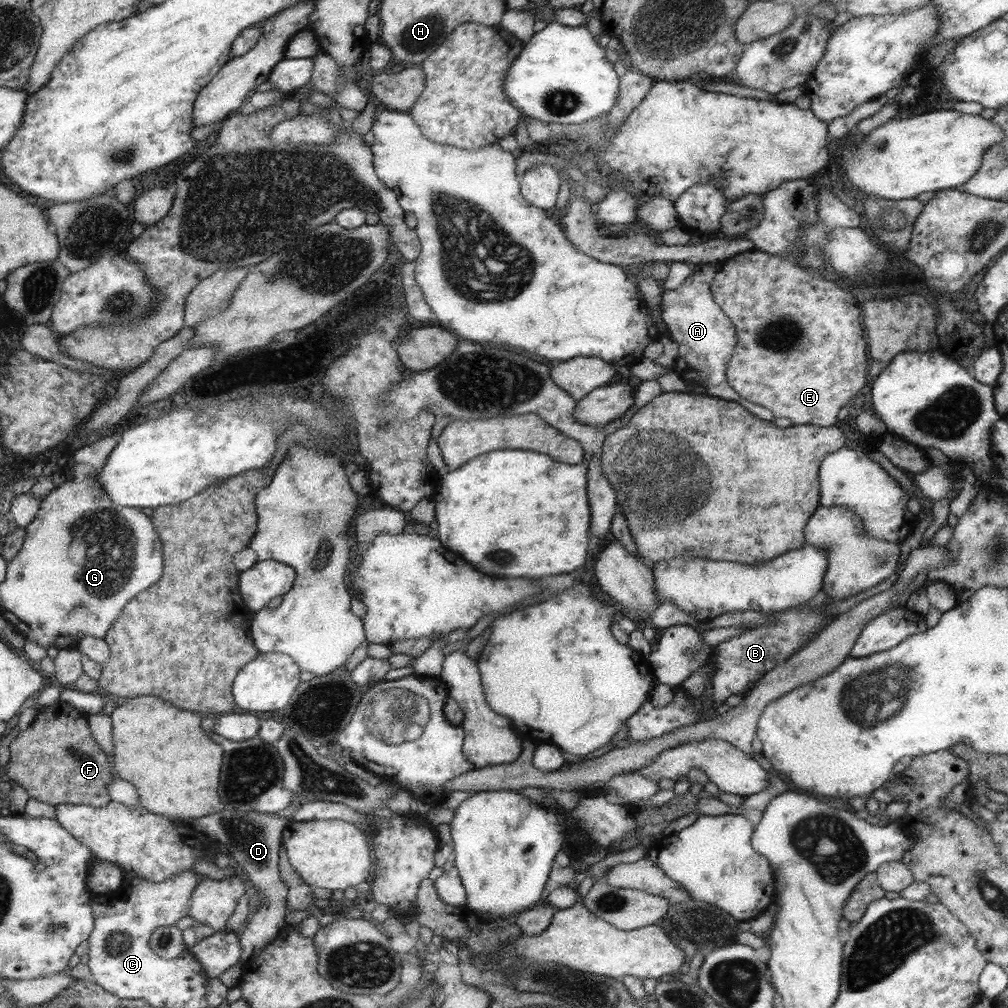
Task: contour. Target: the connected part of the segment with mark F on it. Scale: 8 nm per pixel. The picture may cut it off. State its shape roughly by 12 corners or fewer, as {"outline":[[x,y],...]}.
{"outline":[[64,700],[11,743],[5,777],[53,805],[107,807],[114,759]]}

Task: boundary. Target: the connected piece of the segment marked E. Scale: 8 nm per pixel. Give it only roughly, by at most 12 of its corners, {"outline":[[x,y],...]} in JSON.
{"outline":[[791,256],[717,263],[729,384],[835,425],[866,384],[856,294]]}

